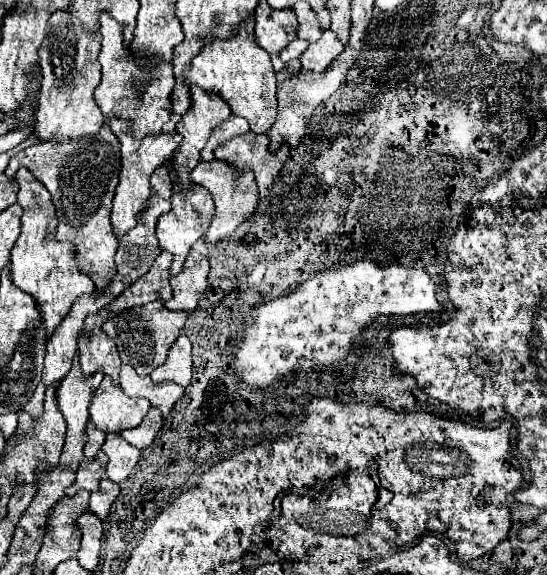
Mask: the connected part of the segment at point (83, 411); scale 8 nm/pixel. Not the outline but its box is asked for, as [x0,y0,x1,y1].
[57,352,103,470]

